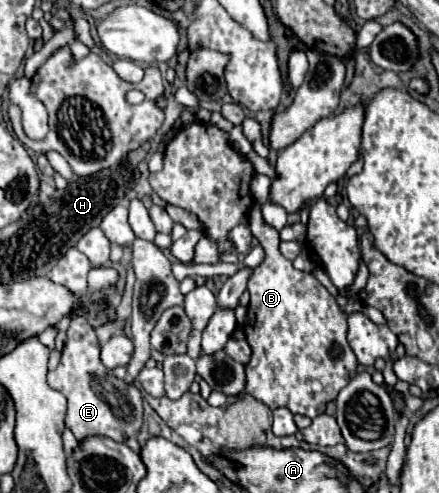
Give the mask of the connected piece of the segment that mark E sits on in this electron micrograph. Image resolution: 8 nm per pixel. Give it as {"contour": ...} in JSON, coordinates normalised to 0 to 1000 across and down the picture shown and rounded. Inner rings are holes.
{"contour":[[[196,643],[164,647],[141,728],[128,753],[109,761],[109,781],[155,809],[150,866],[178,895],[214,882],[237,882],[269,899],[282,899],[292,886],[310,886],[323,870],[323,797],[305,777],[292,781],[287,773],[264,769],[260,757],[232,740],[223,688]]]}

